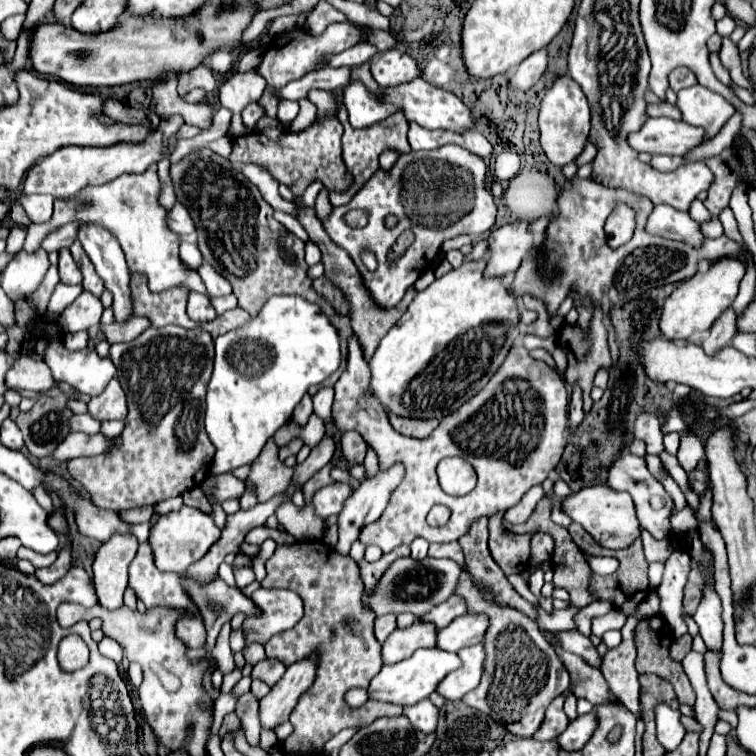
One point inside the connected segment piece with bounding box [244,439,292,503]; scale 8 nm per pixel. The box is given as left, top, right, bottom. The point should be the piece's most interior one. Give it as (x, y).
(268, 476)

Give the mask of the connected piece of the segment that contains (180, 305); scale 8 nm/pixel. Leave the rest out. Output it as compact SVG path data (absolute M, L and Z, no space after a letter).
M132 275L130 289L132 289L134 317L146 317L152 327L164 327L164 325L180 325L186 329L202 327L202 323L196 323L186 315L188 289L174 287L162 293L152 293L148 291L144 275Z

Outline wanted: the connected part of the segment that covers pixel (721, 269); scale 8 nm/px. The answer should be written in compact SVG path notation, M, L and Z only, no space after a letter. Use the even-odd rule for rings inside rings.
M724 257L712 263L712 267L706 273L696 273L694 277L680 281L678 287L666 297L662 313L660 313L660 333L664 339L670 341L686 341L696 331L708 331L714 321L722 315L724 309L728 309L738 293L738 285L744 277L746 269L740 259Z

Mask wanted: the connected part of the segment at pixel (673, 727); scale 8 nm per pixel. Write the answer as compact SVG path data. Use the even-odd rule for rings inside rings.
M660 703L654 709L654 717L656 717L658 741L664 743L664 747L672 749L680 741L680 737L676 739L676 733L684 733L684 727L680 723L680 711L674 711L666 703Z

